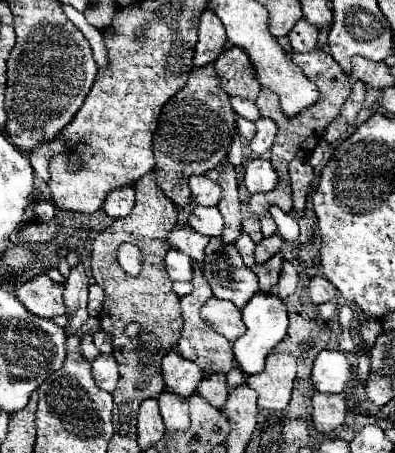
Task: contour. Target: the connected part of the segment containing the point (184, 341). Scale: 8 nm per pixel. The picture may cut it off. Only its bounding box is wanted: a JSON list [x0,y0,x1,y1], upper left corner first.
[178,265,234,375]

